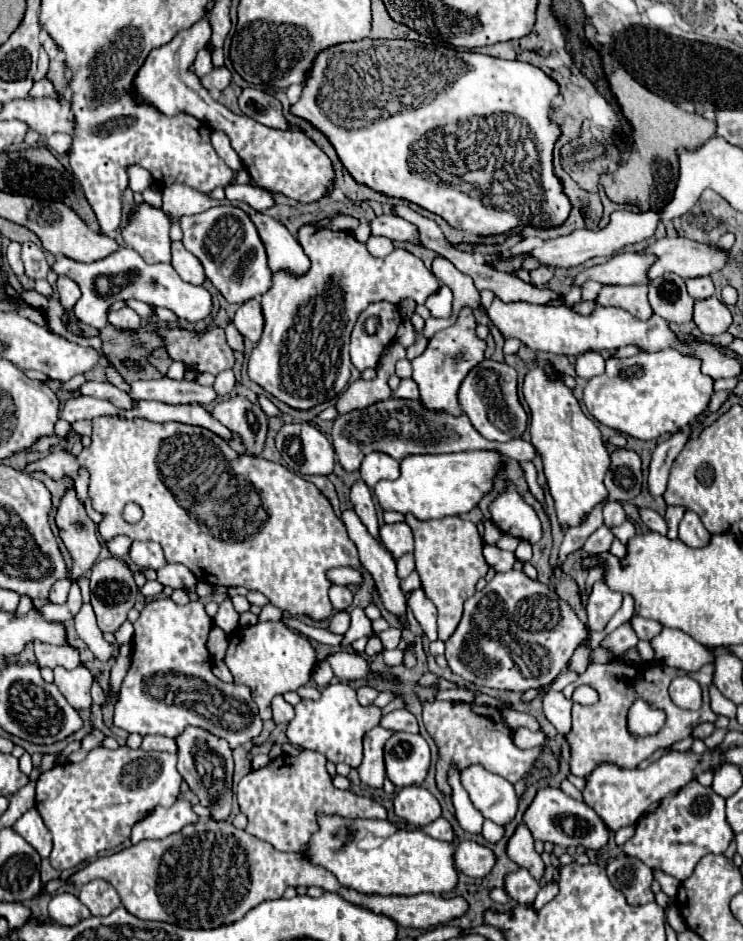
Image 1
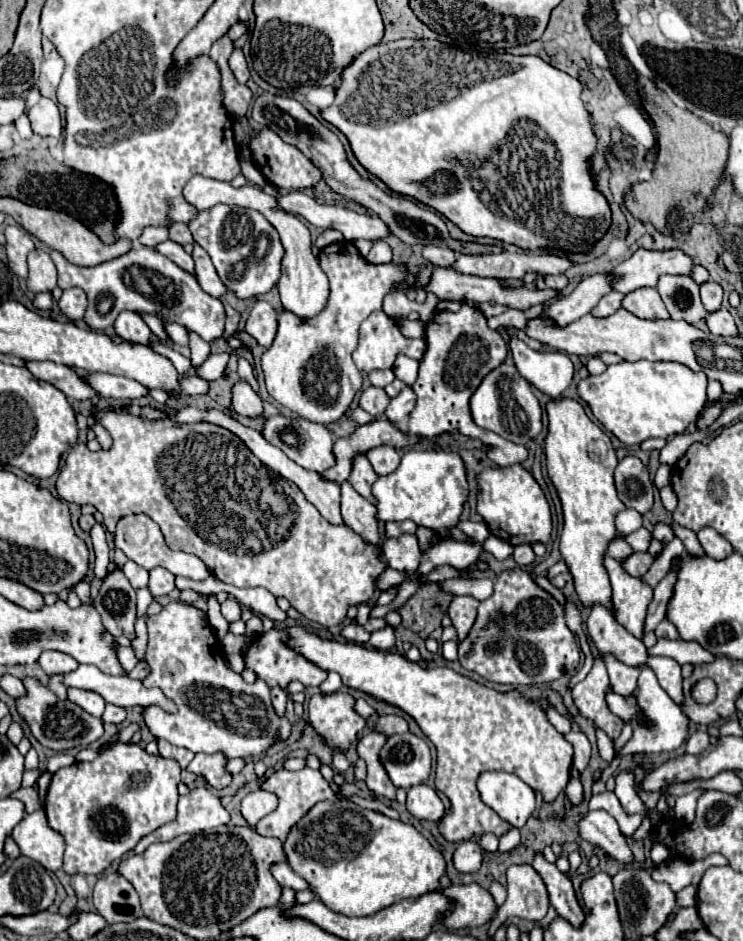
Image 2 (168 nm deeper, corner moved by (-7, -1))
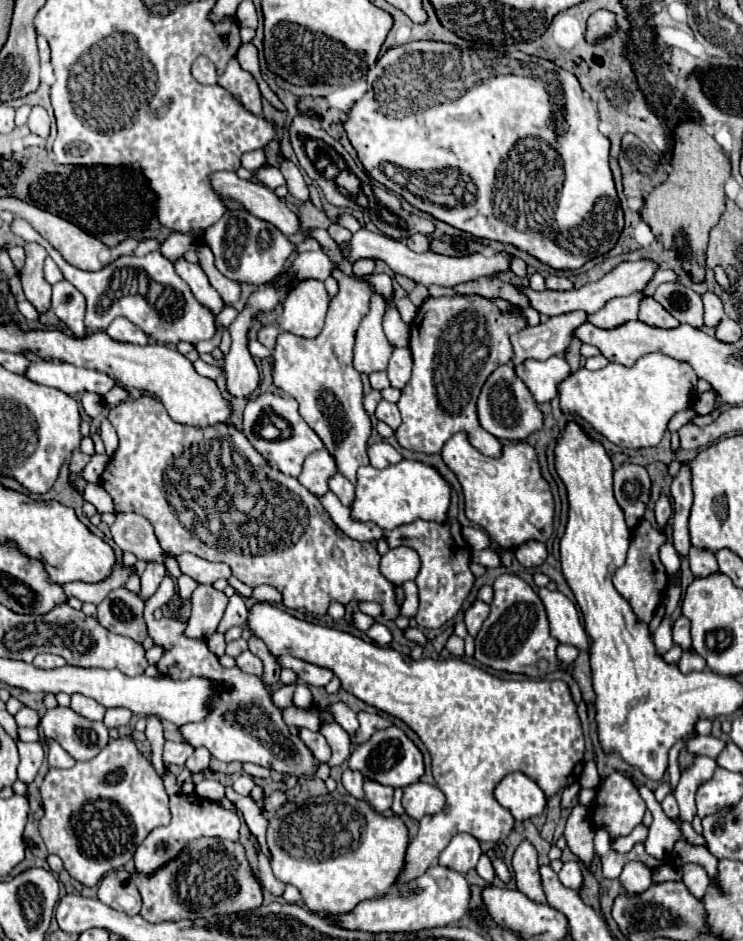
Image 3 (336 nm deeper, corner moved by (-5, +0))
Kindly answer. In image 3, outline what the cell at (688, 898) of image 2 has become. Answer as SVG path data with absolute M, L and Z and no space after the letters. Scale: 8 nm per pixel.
M685 864L683 866L683 884L687 886L687 890L695 898L703 898L705 888L709 884L709 876L707 876L707 872L701 866L697 866L697 864Z

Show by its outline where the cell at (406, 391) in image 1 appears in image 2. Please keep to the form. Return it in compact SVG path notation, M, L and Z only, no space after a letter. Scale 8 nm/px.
M405 387L397 397L391 399L389 407L385 409L385 417L387 417L391 423L399 425L399 423L403 423L403 419L413 411L413 407L415 407L415 393L413 393L411 387Z

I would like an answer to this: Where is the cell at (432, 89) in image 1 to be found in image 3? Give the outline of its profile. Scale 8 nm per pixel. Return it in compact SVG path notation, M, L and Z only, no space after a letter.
M419 40L419 42L409 42L405 46L393 46L367 70L369 90L365 92L363 98L359 98L349 108L347 118L343 120L343 128L363 164L363 168L367 170L367 174L373 180L381 182L387 190L403 196L415 208L431 214L433 218L437 218L441 222L451 224L453 228L469 232L477 238L513 244L519 250L529 252L537 260L549 264L551 268L575 270L575 268L581 268L587 260L607 254L615 246L615 242L623 230L623 210L621 210L621 204L619 204L619 198L615 192L615 184L613 184L613 176L609 170L609 140L597 130L597 122L599 122L597 104L593 100L585 98L579 80L571 72L551 64L549 60L539 60L539 68L543 68L543 72L547 72L547 76L503 74L503 76L487 78L485 82L479 84L479 72L519 70L519 60L523 60L523 52L503 52L503 54L495 56L493 52L487 52L487 50L463 50L459 46L457 46L457 50L449 52L447 42L431 42L431 40Z

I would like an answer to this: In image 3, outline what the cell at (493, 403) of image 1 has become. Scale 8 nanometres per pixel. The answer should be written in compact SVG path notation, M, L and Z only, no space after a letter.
M513 362L499 366L487 378L477 400L477 414L479 414L481 426L501 442L523 442L527 440L527 436L543 428L543 414L537 408L537 402L533 400L529 388L515 374Z

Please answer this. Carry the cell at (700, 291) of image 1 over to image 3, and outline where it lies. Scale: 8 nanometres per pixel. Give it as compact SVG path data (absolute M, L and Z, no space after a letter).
M705 292L703 294L703 304L705 304L705 324L715 326L723 318L723 304L717 294Z

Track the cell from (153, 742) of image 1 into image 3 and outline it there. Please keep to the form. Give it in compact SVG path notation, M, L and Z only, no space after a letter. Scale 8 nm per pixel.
M165 742L163 762L165 762L167 766L171 766L171 764L183 766L191 754L193 754L193 746L189 746L189 744L185 744L185 742Z

